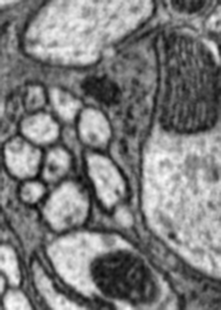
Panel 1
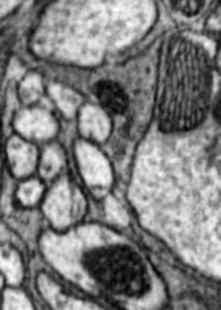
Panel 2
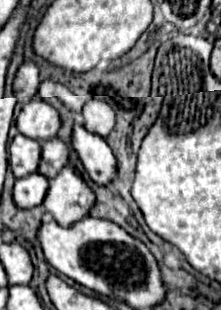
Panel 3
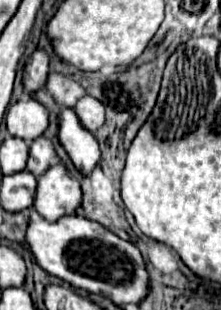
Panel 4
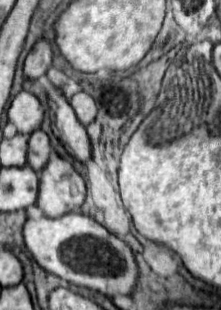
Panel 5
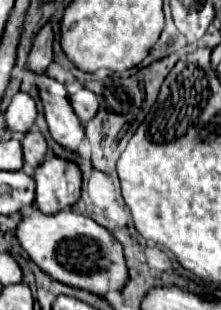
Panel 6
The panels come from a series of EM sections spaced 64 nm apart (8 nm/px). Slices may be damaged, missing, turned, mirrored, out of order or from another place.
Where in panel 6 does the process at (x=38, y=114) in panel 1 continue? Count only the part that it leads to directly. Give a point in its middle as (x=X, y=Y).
(x=22, y=113)

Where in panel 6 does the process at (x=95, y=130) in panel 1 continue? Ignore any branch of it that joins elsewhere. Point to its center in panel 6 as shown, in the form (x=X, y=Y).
(x=85, y=104)

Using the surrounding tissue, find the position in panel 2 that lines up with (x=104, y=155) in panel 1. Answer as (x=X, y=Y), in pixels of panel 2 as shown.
(x=103, y=155)

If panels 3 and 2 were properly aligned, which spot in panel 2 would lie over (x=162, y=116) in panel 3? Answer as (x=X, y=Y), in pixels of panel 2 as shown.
(x=152, y=119)

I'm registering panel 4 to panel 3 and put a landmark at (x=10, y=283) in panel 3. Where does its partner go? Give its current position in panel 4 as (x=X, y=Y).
(x=3, y=286)

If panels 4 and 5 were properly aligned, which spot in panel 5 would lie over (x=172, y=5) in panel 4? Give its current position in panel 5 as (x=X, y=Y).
(x=172, y=3)

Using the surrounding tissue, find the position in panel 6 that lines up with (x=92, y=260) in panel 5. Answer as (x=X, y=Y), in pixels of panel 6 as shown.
(x=91, y=262)

